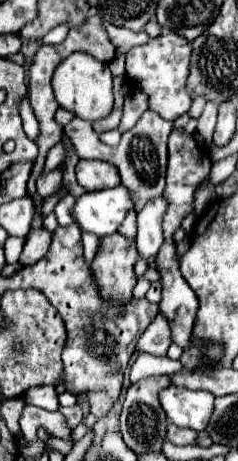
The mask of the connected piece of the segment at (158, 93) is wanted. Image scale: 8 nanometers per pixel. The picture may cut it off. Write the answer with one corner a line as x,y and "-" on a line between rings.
164,32
156,38
150,38
142,46
134,46
126,52
126,76
130,84
144,90
150,98
150,110
158,112
166,120
176,120
186,114
192,104
190,92
186,92
186,76
190,72
190,52
192,46
186,38
176,32

